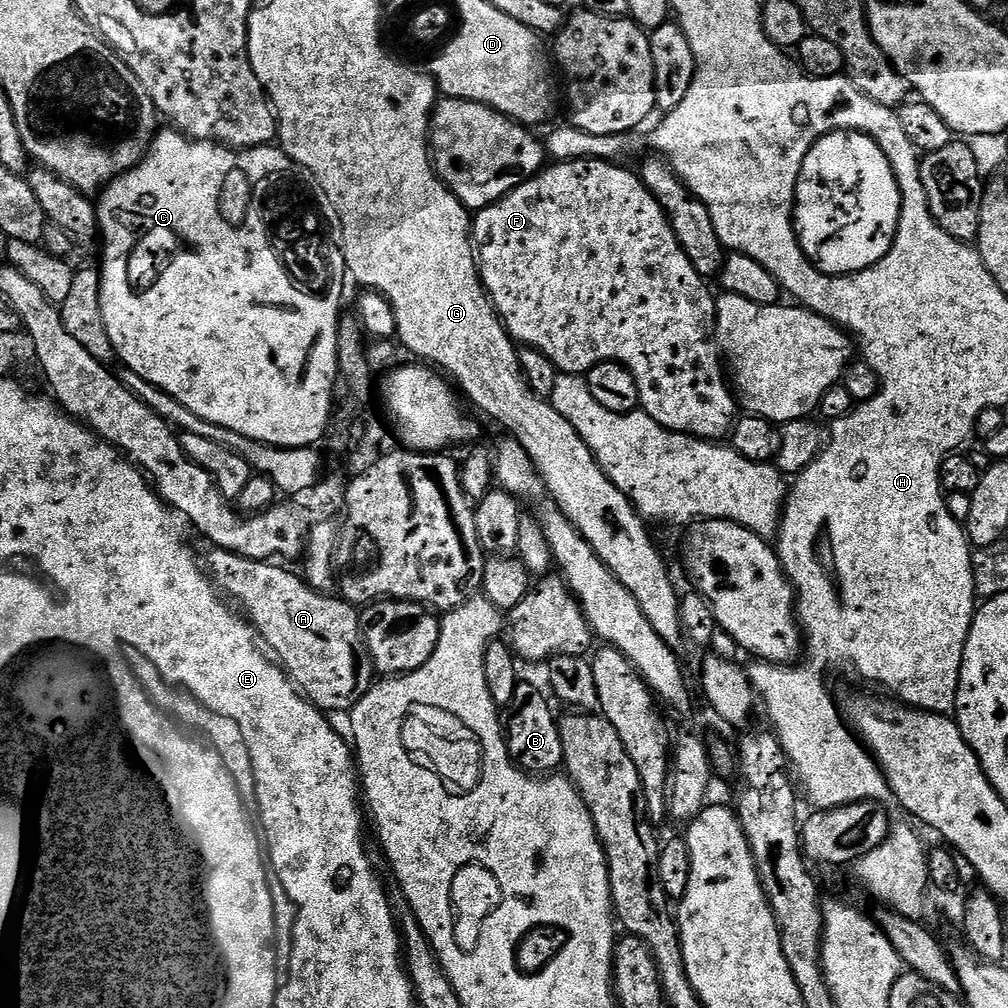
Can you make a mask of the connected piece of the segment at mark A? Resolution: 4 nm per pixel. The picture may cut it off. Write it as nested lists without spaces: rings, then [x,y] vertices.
[[[213,547],[211,551],[208,564],[206,560],[206,568],[213,585],[225,597],[233,596],[244,607],[243,615],[250,621],[259,639],[267,645],[270,652],[272,647],[271,655],[287,672],[288,679],[296,685],[304,699],[328,714],[344,712],[355,704],[357,707],[374,683],[372,658],[365,649],[364,637],[360,630],[360,612],[343,598],[316,591],[303,575],[295,576],[294,573],[279,568],[284,567],[279,563],[251,560],[218,547]]]

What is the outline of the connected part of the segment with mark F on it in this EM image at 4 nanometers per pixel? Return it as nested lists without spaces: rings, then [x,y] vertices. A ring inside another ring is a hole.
[[[595,158],[556,162],[551,165],[553,168],[545,167],[490,207],[479,209],[472,221],[472,231],[474,244],[478,249],[480,279],[484,281],[484,290],[513,341],[520,346],[535,348],[543,356],[550,358],[550,362],[561,373],[587,374],[599,361],[617,360],[634,374],[634,382],[638,382],[640,408],[650,414],[654,422],[672,432],[695,436],[697,440],[723,441],[738,419],[738,400],[726,379],[726,368],[722,363],[722,353],[716,338],[717,297],[712,296],[711,290],[704,285],[707,284],[705,277],[700,276],[694,266],[690,266],[690,258],[686,258],[668,216],[660,203],[652,197],[652,191],[641,182],[635,171],[627,172],[618,165],[616,162]]]

